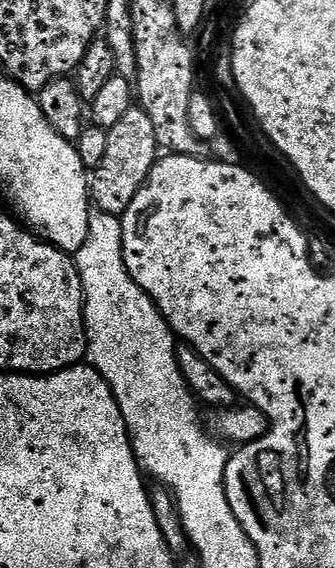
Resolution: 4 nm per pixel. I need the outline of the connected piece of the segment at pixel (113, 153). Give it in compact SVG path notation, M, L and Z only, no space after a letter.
M132 107L128 115L120 118L116 127L108 130L108 148L100 167L92 170L90 177L90 199L93 208L100 213L121 217L132 207L132 199L146 186L152 167L160 159L160 146L152 119L141 107Z

